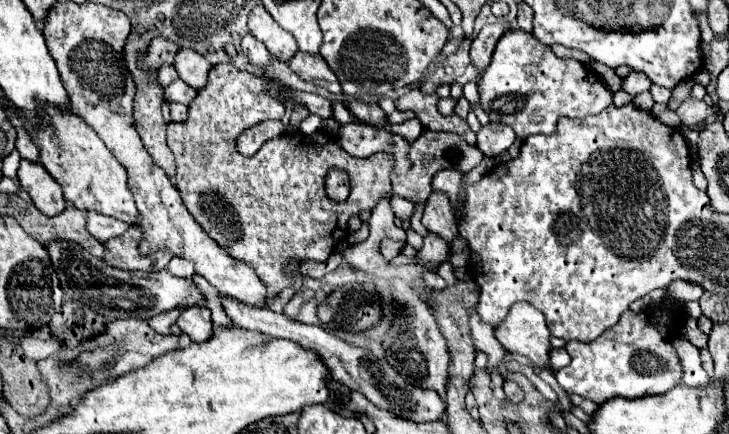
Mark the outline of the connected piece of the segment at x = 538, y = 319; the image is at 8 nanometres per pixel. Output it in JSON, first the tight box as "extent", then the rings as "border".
{"extent":[494,302,550,366],"border":[[[516,302],[494,330],[498,342],[514,354],[530,358],[534,366],[548,364],[550,332],[546,318],[528,302]]]}

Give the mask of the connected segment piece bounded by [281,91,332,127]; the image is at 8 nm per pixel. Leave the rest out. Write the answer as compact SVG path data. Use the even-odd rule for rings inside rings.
M291 91L283 102L286 110L281 121L286 127L289 125L292 106L296 102L308 106L308 110L312 114L318 114L320 118L330 118L332 116L332 102L330 100L326 100L318 94L310 94L310 92Z

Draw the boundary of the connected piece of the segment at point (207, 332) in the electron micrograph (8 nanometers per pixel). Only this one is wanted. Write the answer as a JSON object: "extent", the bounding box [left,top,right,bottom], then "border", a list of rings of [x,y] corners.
{"extent":[176,308,212,342],"border":[[[186,308],[178,320],[176,326],[190,336],[192,342],[204,342],[212,336],[212,320],[210,320],[210,310],[208,308]]]}

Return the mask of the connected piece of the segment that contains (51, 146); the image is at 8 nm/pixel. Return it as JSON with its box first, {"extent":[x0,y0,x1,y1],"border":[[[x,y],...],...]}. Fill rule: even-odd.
{"extent":[26,102,138,224],"border":[[[42,102],[36,110],[36,120],[26,122],[26,130],[40,150],[40,164],[62,186],[64,198],[80,210],[94,210],[106,216],[114,216],[126,224],[136,224],[138,212],[128,190],[124,166],[102,144],[98,134],[76,114],[62,112],[58,106]]]}

